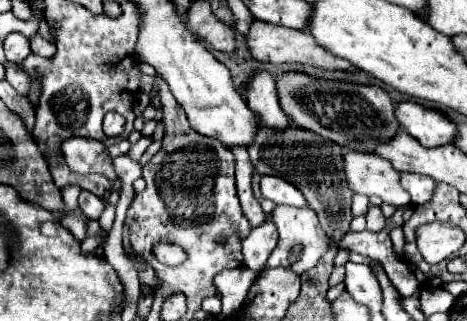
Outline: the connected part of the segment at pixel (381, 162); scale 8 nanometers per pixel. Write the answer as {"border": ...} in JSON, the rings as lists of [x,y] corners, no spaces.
{"border":[[[349,151],[345,155],[345,175],[353,193],[377,195],[395,207],[403,207],[411,201],[401,187],[399,173],[391,167],[391,161],[379,155]]]}

